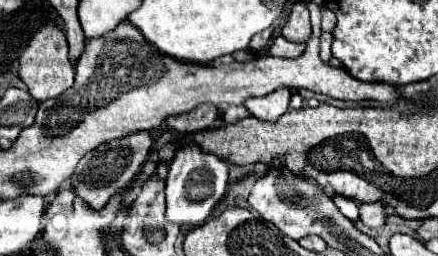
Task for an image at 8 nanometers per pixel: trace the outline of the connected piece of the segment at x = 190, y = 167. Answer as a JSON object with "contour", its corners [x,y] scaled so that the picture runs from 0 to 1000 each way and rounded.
{"contour":[[[422,563],[413,586],[404,586],[386,680],[381,680],[381,859],[400,867],[409,883],[450,883],[463,875],[486,805],[509,773],[518,734],[518,641],[495,617],[491,602],[463,594],[450,563]]]}

